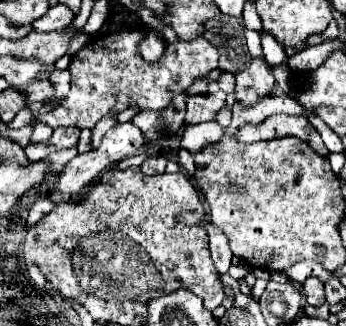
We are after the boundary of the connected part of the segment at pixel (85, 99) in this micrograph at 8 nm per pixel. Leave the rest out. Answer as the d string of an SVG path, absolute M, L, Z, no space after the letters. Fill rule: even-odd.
M119 31L93 37L79 53L71 57L71 91L69 99L49 115L41 115L39 121L55 127L75 125L79 129L93 129L107 113L121 113L129 107L163 111L171 105L173 97L183 93L197 77L217 69L217 49L197 37L193 41L175 41L165 45L165 57L161 61L145 61L137 53L137 41L141 31Z

